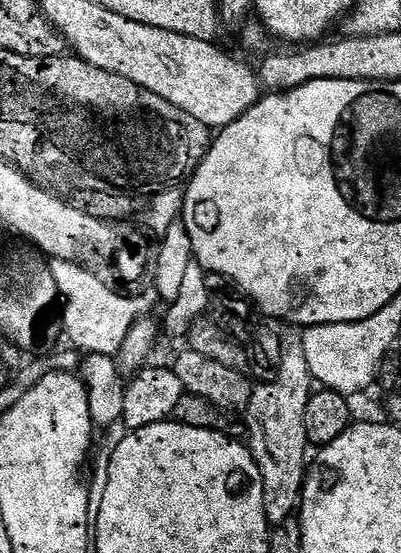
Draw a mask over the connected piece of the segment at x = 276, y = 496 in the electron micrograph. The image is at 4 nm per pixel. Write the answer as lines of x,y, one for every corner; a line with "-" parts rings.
294,338
294,341
285,345
282,354
282,365
277,376
272,382
262,382
254,389
250,399
249,408
245,409
244,416
250,423
250,440
248,447
254,455
256,466
260,470
260,478
264,482
264,494
266,495
266,516
271,525
283,524
285,520
291,519
299,511
302,503
302,485
306,482
308,471
308,456
306,460
306,407
312,395
312,377
308,370
308,358
304,358
301,339

